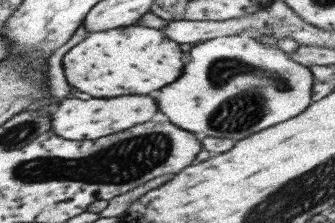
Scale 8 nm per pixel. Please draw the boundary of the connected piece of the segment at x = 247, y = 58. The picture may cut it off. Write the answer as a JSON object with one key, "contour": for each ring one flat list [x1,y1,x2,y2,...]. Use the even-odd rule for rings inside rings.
{"contour":[[247,33,215,37,197,43,188,51,188,63,184,65,182,75,174,83,162,87,154,97,158,111,166,115,172,125,192,134,202,133,206,137,222,137,235,142,258,130,297,117,310,105,314,82,311,71,292,61,280,48,264,45,257,37]]}

